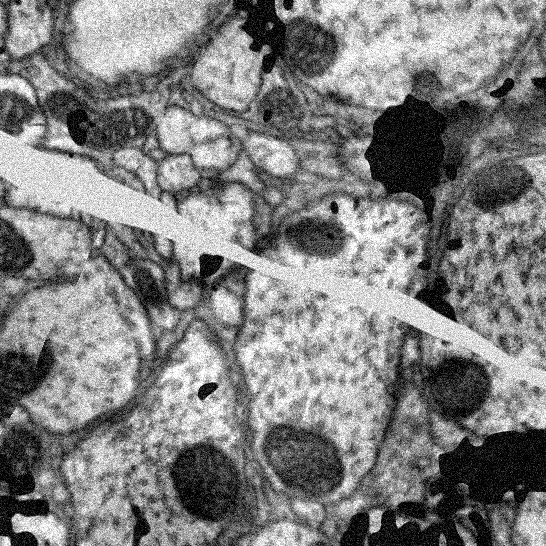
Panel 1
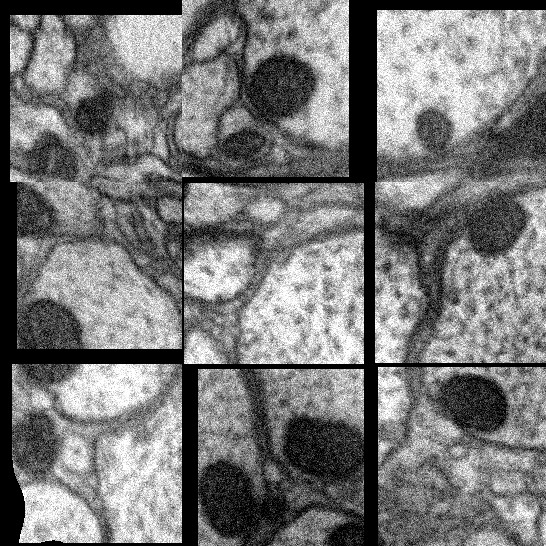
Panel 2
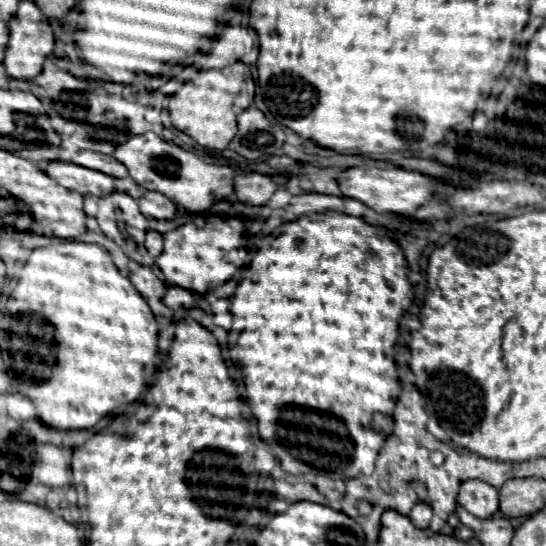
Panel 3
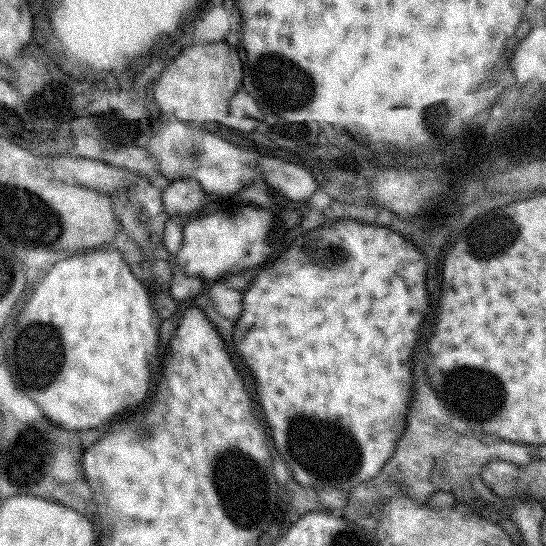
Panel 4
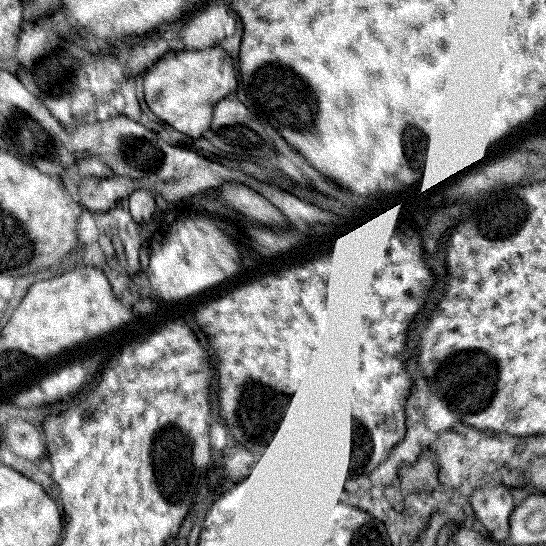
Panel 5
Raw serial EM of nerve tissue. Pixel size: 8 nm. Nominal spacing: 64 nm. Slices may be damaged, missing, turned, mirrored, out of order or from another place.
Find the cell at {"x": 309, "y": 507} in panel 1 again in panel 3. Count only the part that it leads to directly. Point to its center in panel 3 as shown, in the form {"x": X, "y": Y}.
{"x": 332, "y": 490}

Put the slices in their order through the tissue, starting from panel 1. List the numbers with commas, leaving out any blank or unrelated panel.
1, 4, 3, 2, 5

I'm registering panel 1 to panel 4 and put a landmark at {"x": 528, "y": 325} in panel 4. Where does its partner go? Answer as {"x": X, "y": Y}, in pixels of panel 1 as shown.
{"x": 527, "y": 292}

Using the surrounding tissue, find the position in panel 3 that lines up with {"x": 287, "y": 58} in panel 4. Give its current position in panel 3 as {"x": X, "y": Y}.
{"x": 296, "y": 73}

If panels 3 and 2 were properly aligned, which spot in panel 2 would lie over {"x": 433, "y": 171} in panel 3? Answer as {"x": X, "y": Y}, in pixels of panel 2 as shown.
{"x": 455, "y": 168}

